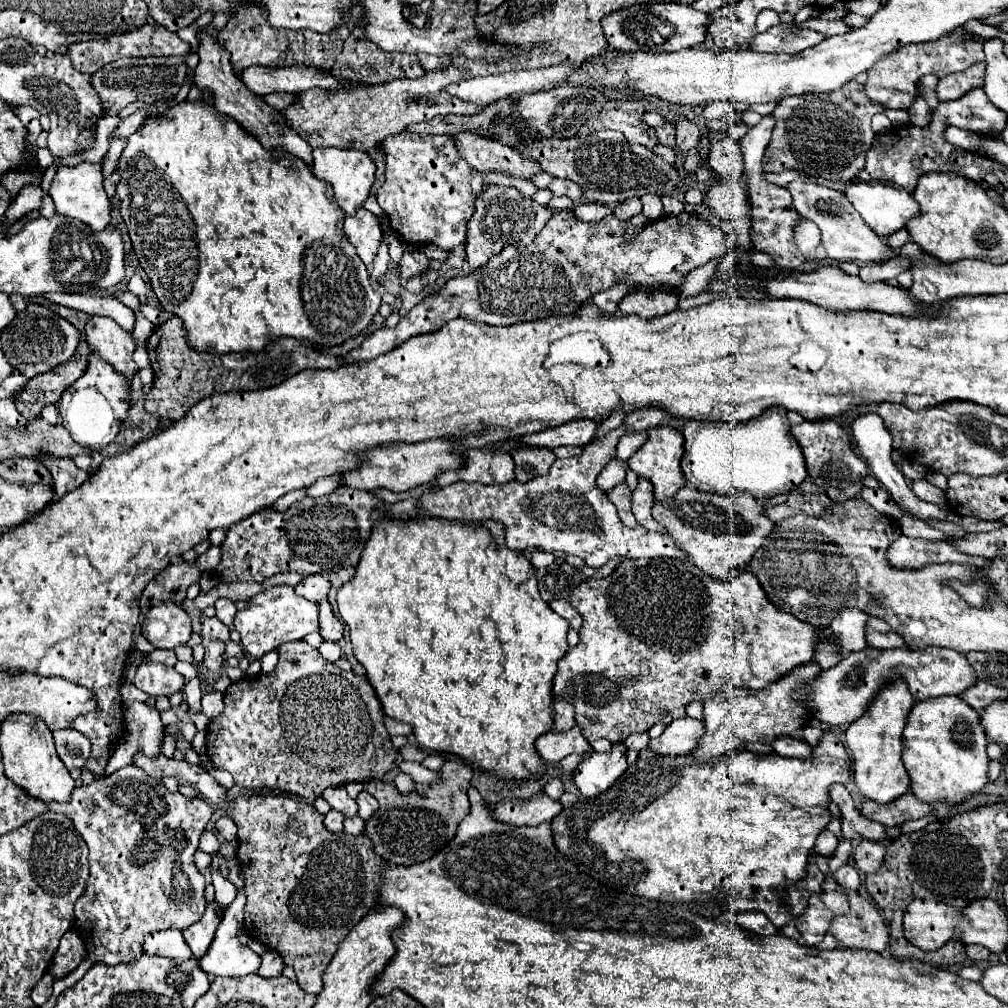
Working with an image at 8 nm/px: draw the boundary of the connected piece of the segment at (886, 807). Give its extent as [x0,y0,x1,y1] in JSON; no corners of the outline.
[875,792,933,826]

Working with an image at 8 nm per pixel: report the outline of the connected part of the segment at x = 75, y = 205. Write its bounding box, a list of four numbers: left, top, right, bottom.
[49,162,111,230]

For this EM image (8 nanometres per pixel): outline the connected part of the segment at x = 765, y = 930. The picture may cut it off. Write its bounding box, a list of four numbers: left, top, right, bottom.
[737,912,777,936]

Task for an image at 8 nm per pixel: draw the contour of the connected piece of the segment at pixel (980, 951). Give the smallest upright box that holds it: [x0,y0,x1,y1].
[965,944,991,962]

